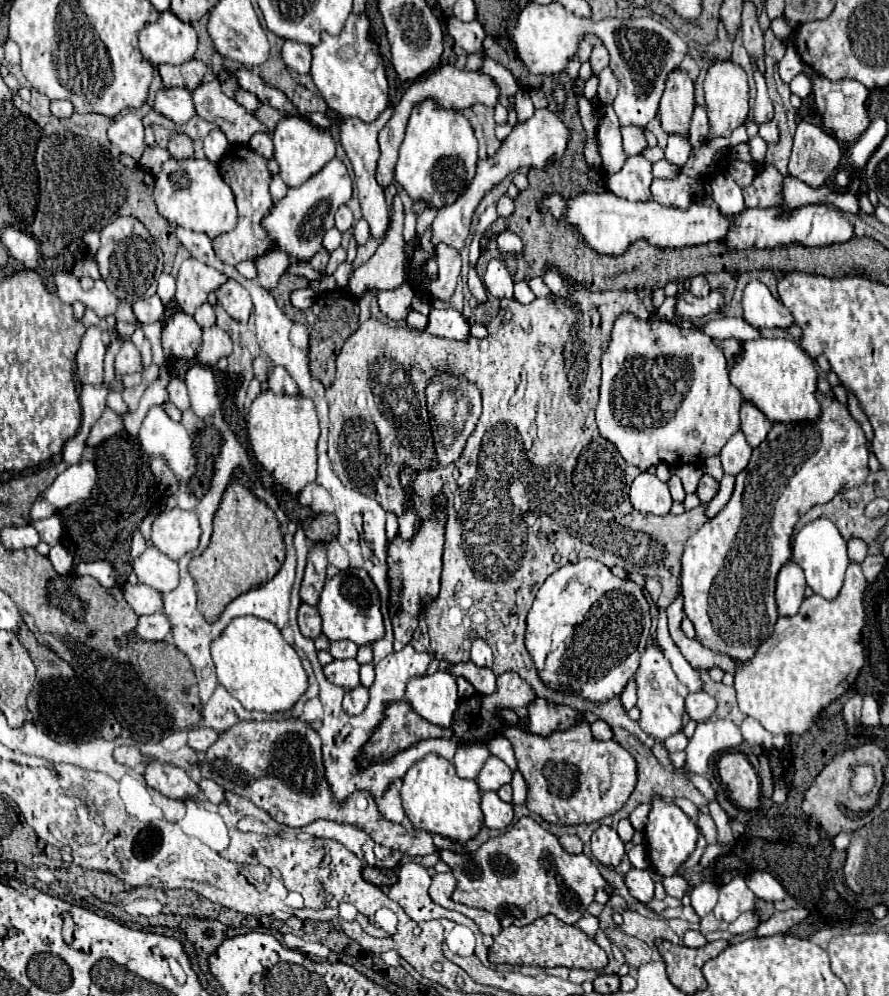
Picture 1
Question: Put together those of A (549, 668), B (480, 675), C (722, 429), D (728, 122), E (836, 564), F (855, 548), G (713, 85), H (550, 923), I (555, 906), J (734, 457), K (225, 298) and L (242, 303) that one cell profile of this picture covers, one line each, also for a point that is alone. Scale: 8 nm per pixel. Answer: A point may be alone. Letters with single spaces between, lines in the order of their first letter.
A
B
C
D G
E
F
H
I
J
K L

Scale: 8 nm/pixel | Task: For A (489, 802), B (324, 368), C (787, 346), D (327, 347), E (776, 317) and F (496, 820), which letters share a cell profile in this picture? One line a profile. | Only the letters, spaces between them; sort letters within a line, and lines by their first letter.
A F
B D
C
E

